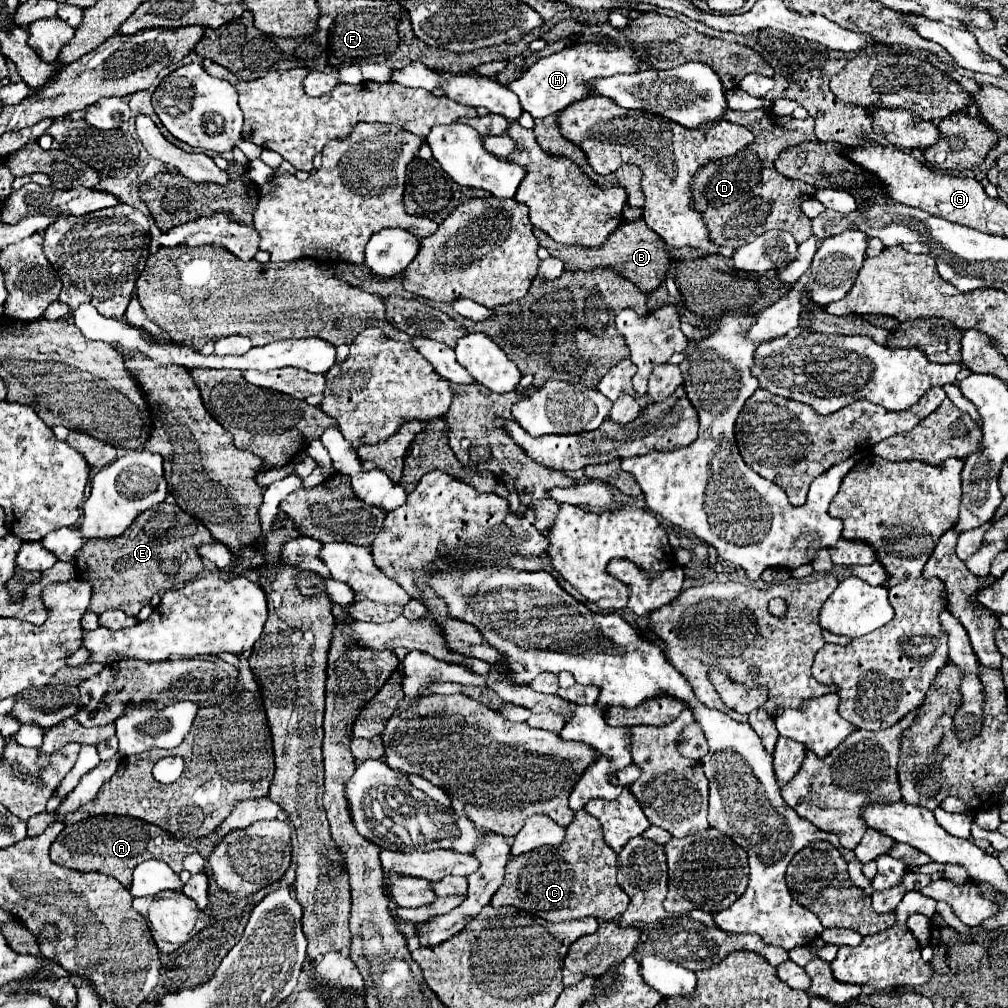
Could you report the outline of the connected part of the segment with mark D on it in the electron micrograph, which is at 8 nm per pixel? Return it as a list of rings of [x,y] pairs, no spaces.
[[[771,109],[759,111],[727,111],[727,121],[745,125],[753,131],[755,141],[747,149],[707,163],[703,171],[695,175],[693,183],[693,201],[695,207],[703,213],[709,235],[717,245],[739,249],[743,243],[763,235],[769,229],[789,231],[797,243],[803,243],[811,235],[811,221],[801,211],[803,197],[813,197],[815,187],[787,179],[775,171],[775,159],[783,147],[793,147],[805,141],[815,141],[813,119],[799,121],[795,117],[779,117]]]

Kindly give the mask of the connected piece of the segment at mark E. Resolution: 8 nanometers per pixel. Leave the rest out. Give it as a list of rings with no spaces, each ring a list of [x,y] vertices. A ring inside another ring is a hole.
[[[167,501],[139,513],[135,523],[115,539],[89,539],[75,557],[79,577],[93,589],[89,611],[101,615],[107,609],[121,609],[135,617],[155,593],[179,589],[203,573],[203,557],[197,549],[213,541],[203,523]]]

